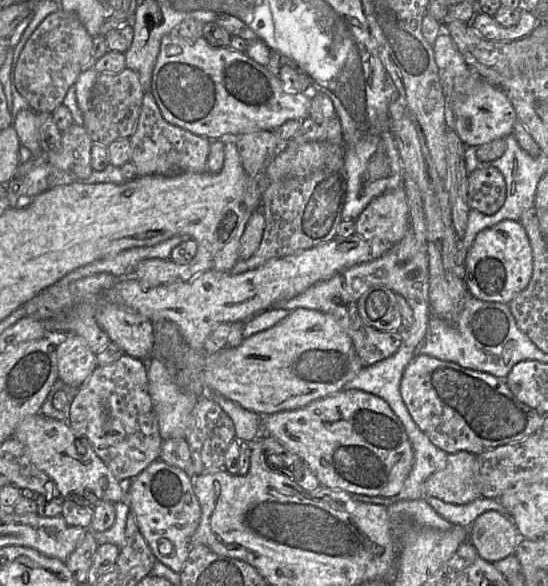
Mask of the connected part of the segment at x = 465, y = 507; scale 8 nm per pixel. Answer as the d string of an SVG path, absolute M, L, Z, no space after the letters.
M422 497L434 511L450 522L452 525L459 525L469 529L470 525L483 513L496 511L503 516L507 512L498 499L479 497L469 503L456 505L443 502L434 497Z

